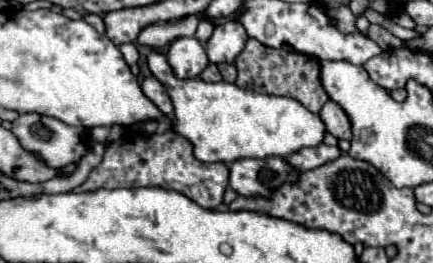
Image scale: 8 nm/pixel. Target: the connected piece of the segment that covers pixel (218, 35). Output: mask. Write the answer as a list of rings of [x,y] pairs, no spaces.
[[[226,23],[214,27],[212,37],[206,41],[206,53],[212,63],[234,63],[236,55],[244,49],[248,35],[240,23]]]

